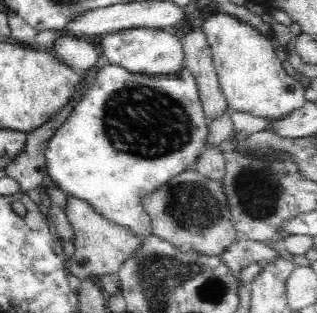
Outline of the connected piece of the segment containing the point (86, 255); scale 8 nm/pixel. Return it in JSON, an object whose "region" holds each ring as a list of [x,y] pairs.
{"region":[[[67,197],[67,202],[65,202],[65,214],[70,222],[73,232],[74,232],[74,246],[76,251],[73,252],[71,259],[66,262],[67,271],[73,276],[77,276],[80,280],[87,278],[87,276],[97,276],[97,274],[115,274],[120,268],[129,260],[133,258],[133,253],[140,248],[141,241],[144,237],[137,236],[133,234],[129,229],[119,226],[111,222],[109,219],[98,214],[93,206],[85,203],[85,200],[78,200],[77,198]]]}

